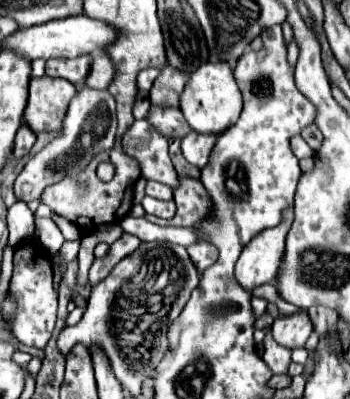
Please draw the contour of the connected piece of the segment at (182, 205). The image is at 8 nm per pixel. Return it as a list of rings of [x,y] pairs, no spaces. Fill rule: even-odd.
[[[180,177],[180,187],[174,189],[174,201],[178,211],[172,219],[162,219],[154,215],[145,214],[144,217],[160,226],[192,227],[200,225],[208,213],[212,213],[212,199],[208,197],[204,185],[190,177]]]

